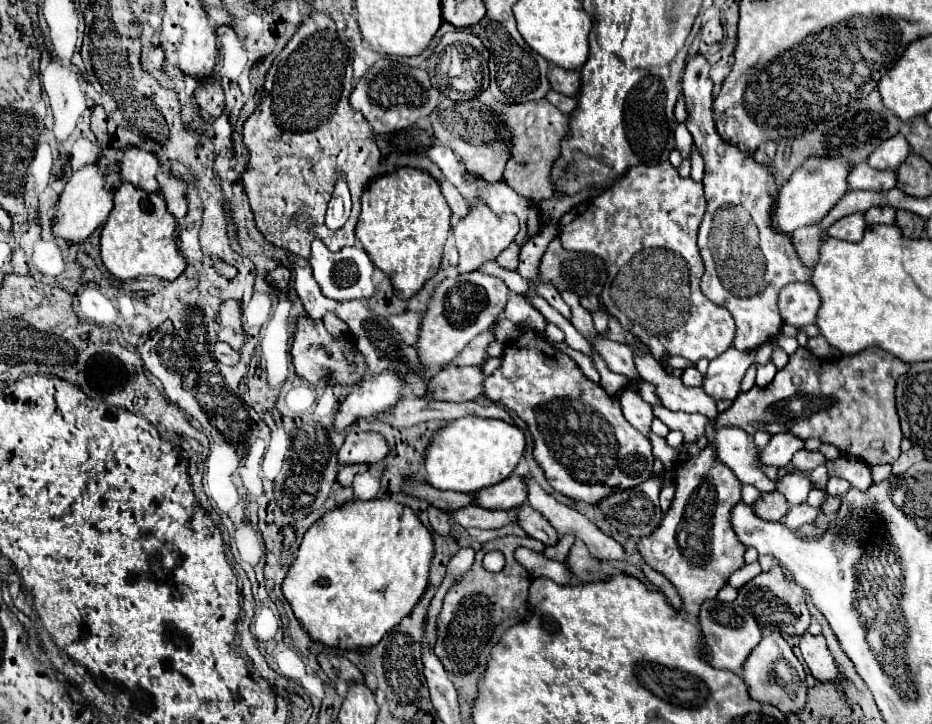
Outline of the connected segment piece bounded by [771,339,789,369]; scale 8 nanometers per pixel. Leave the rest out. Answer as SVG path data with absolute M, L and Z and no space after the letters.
M773 339L771 341L771 345L773 345L773 355L771 355L771 361L773 361L773 365L777 367L777 369L783 369L785 365L787 365L787 359L789 359L789 355L777 345L777 341Z

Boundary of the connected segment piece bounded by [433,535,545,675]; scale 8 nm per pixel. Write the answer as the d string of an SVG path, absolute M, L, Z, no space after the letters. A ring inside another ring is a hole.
M507 535L507 537L497 537L493 541L487 541L475 553L475 561L473 561L471 569L463 575L463 579L455 587L451 587L447 591L447 595L443 599L441 613L437 617L437 645L433 649L447 673L453 673L453 675L471 673L477 667L483 647L491 639L493 629L503 619L525 613L531 575L527 569L523 569L521 563L517 563L517 559L515 559L517 547L527 547L533 551L545 549L545 545L541 541L531 539L531 537ZM491 549L499 549L505 555L505 567L501 573L489 573L481 565L483 555Z

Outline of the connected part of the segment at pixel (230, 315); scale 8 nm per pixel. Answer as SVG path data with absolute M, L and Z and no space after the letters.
M225 301L219 311L219 341L229 343L233 349L241 349L247 341L247 333L241 323L241 307L237 301Z

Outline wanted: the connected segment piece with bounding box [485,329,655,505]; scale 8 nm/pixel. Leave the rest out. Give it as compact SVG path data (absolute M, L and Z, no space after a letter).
M525 329L517 341L507 345L503 365L485 379L485 397L515 411L527 423L535 441L533 455L543 467L549 485L561 495L595 505L613 491L633 489L651 477L655 461L651 443L623 417L619 399L607 395L601 385L589 381L569 355L557 351L533 329Z

